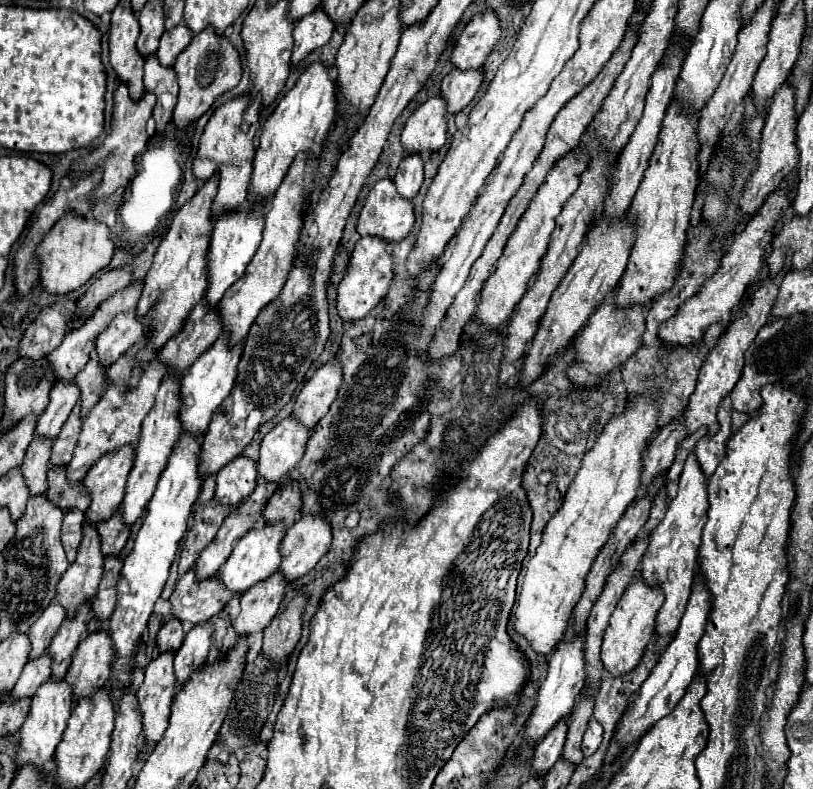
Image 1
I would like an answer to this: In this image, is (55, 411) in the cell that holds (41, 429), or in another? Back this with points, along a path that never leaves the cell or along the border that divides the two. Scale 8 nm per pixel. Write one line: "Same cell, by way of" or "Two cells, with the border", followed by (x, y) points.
Same cell, by way of (46, 423)

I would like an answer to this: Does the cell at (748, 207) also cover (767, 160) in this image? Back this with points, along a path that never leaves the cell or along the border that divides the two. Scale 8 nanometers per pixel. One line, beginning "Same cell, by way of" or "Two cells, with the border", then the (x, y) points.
Same cell, by way of (754, 185)

